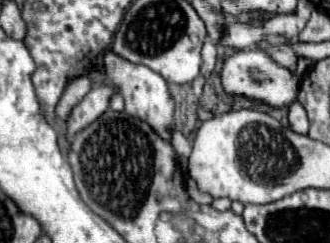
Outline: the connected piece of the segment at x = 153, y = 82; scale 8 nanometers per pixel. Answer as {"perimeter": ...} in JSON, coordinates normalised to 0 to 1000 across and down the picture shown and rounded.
{"perimeter":[[[342,210],[318,218],[312,259],[324,284],[324,317],[361,358],[361,374],[379,407],[379,457],[397,481],[433,490],[488,572],[518,580],[518,523],[524,523],[524,490],[530,490],[530,407],[518,391],[512,333],[439,267],[409,267],[409,259],[391,259],[391,251],[355,235]]]}

